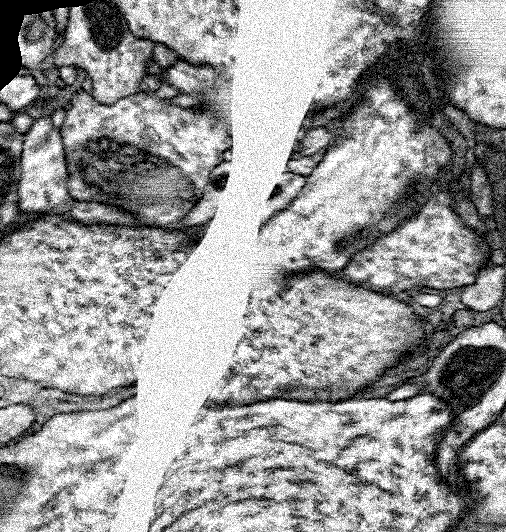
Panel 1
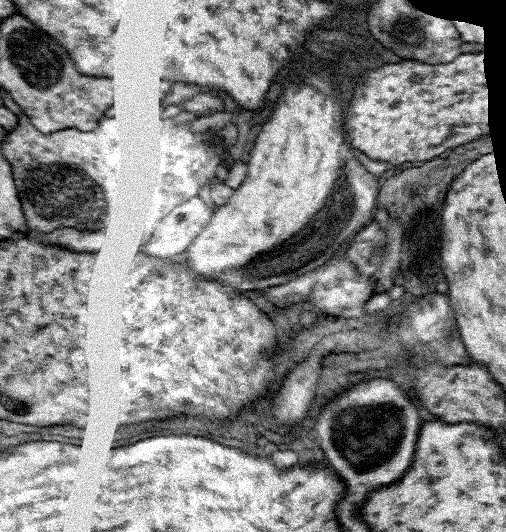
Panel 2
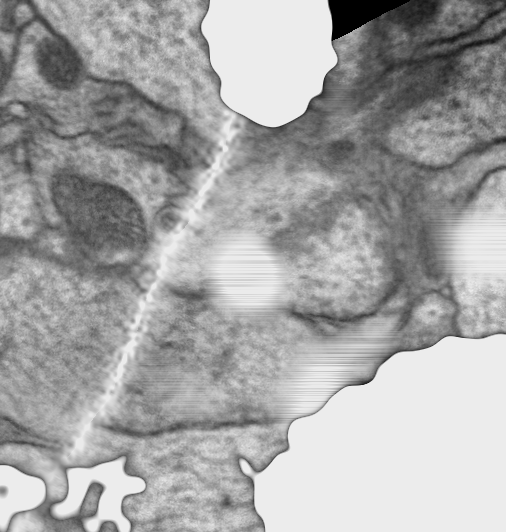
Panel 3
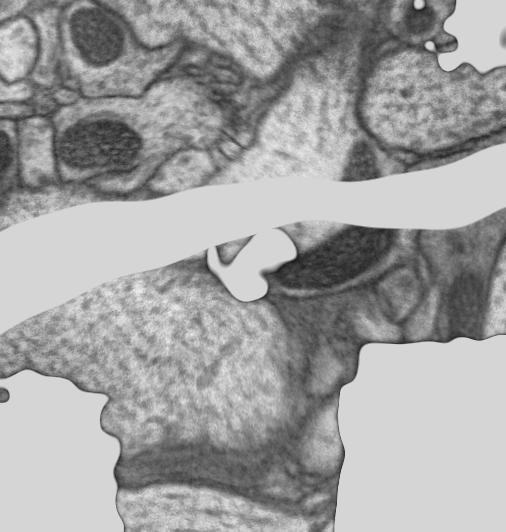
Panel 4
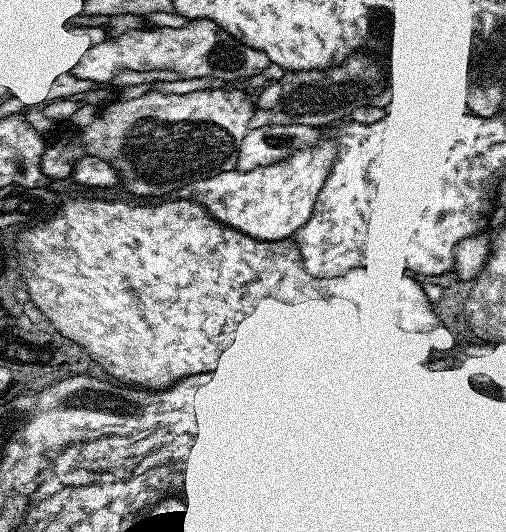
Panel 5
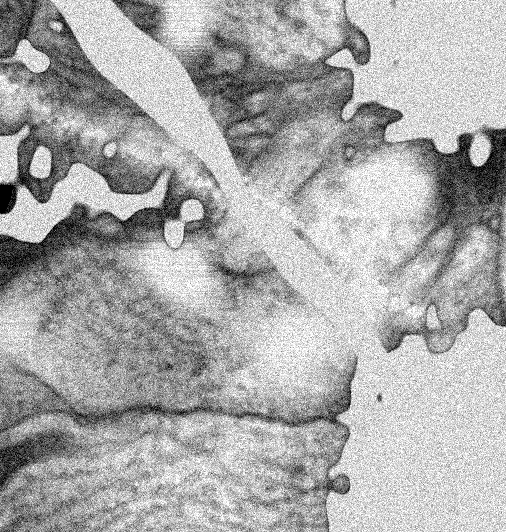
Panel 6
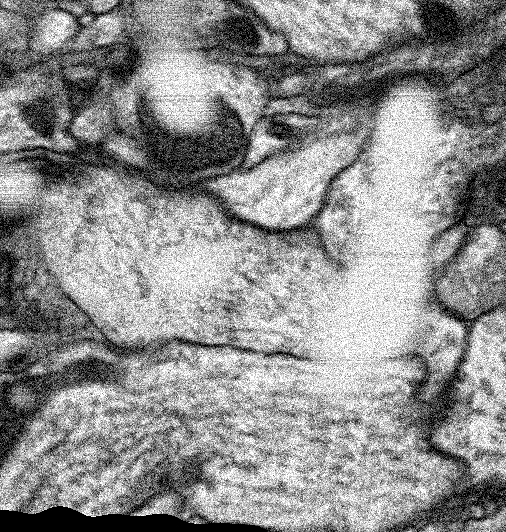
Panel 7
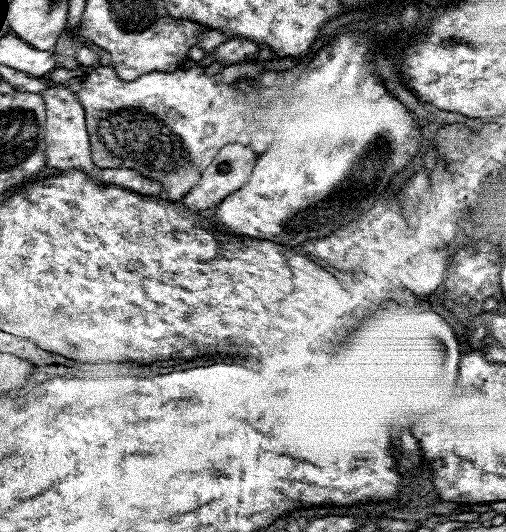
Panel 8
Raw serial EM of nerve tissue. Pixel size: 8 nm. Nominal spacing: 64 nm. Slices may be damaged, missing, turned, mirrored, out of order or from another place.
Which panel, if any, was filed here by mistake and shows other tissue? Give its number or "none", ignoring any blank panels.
none

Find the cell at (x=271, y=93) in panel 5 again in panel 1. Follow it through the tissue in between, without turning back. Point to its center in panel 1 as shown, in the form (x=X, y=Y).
(x=317, y=138)

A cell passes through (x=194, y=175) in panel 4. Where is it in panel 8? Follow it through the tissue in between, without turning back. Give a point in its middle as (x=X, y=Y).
(x=232, y=169)

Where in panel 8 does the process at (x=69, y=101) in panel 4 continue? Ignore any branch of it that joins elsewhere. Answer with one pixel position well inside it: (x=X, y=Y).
(x=85, y=57)

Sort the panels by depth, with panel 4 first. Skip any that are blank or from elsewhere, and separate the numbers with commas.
4, 2, 8, 1, 3, 6, 7, 5

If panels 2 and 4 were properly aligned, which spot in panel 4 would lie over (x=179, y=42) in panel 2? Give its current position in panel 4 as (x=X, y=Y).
(x=185, y=9)

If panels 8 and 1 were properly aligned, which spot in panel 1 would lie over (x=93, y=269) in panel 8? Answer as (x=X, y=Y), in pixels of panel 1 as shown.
(x=85, y=301)

